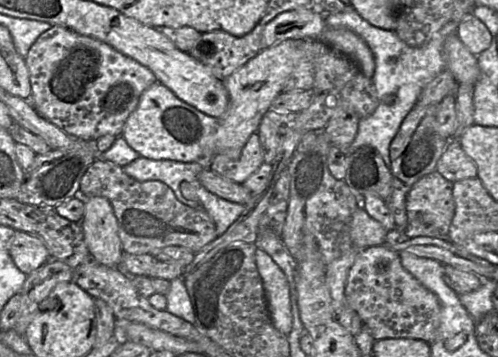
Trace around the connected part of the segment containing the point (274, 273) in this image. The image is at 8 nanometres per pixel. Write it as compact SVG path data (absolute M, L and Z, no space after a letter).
M257 249L256 265L261 276L268 310L274 327L288 335L293 325L290 287L286 276L272 258Z

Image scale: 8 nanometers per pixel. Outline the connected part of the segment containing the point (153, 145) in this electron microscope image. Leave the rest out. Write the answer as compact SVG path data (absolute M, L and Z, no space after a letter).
M156 81L140 96L137 107L125 122L121 137L141 157L152 160L199 163L209 168L209 163L217 154L217 139L220 127L219 119L206 115L182 101L170 89Z

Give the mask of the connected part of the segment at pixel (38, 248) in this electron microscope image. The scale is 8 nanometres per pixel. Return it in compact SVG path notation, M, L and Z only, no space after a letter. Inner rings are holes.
M16 231L10 238L8 250L14 264L27 276L40 269L51 258L39 237L21 231Z

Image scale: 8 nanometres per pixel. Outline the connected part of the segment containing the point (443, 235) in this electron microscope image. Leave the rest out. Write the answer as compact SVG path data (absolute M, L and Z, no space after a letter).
M436 171L422 177L407 194L406 212L407 226L401 231L404 237L448 239L450 225L455 214L452 182Z

